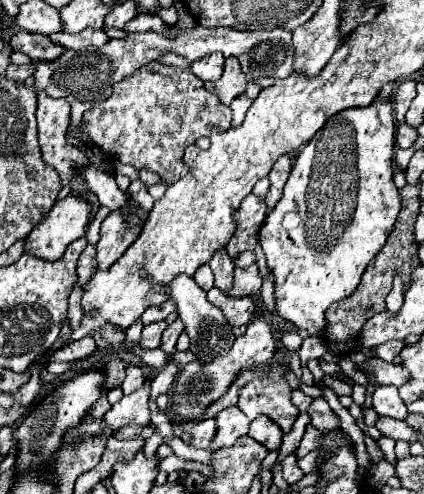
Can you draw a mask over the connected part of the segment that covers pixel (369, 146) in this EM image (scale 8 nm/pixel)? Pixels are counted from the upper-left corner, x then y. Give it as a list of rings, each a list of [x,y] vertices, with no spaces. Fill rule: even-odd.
[[[376,97],[368,107],[332,115],[298,153],[284,185],[284,195],[260,229],[260,245],[276,277],[276,309],[280,317],[310,335],[324,331],[324,311],[328,305],[356,291],[366,265],[384,247],[394,227],[400,211],[400,195],[392,181],[392,155],[394,109],[390,99]]]

